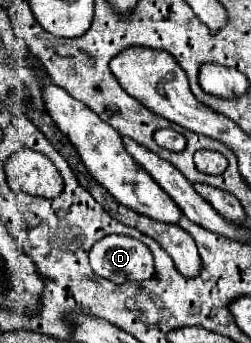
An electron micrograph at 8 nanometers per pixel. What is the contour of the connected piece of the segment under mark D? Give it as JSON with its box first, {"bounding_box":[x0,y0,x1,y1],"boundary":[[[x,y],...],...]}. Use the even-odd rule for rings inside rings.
{"bounding_box":[90,235,154,283],"boundary":[[[108,235],[90,249],[90,267],[98,277],[112,283],[146,281],[154,277],[150,249],[124,235]]]}

